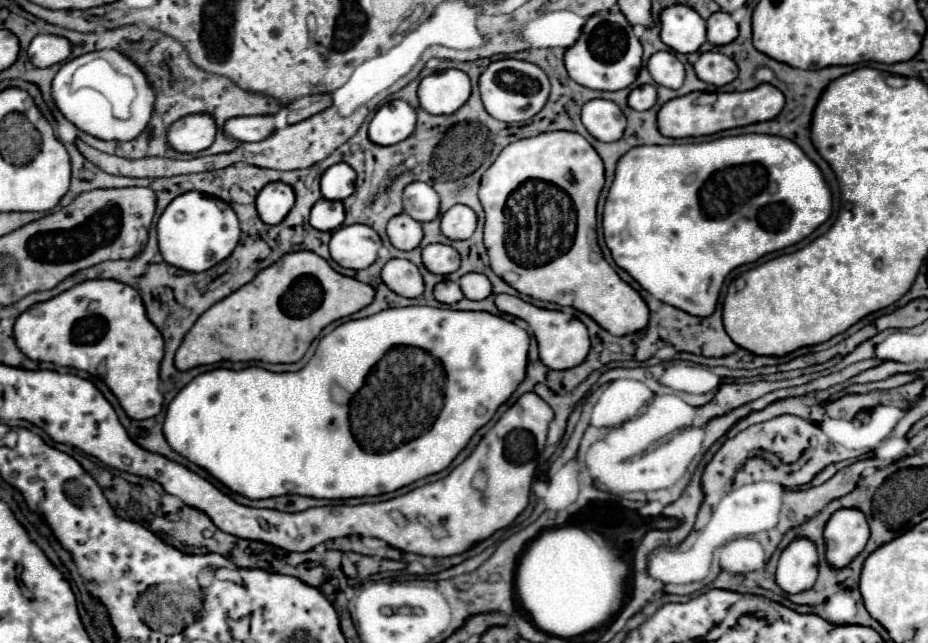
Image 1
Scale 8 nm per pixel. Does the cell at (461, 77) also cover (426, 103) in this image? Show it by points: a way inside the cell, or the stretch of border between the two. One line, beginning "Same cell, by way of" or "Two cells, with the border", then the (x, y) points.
Same cell, by way of (440, 85)

